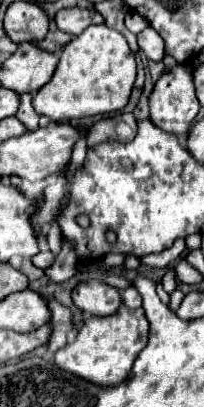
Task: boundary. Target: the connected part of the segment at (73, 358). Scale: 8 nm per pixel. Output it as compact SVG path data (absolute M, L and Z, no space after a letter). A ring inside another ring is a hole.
M120 305L120 309L114 315L88 317L78 329L76 339L56 351L54 361L60 369L66 369L82 379L94 381L96 385L102 387L118 385L130 375L132 365L138 353L144 349L146 341L148 341L148 321L144 317L144 309L130 309L126 305Z

